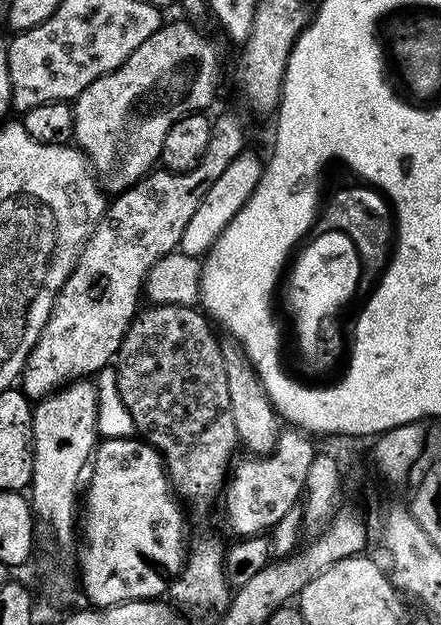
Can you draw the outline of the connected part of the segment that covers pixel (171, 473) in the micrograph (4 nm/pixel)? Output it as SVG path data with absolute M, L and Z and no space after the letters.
M158 303L146 308L146 311L144 308L134 315L115 356L119 397L123 397L127 413L131 413L136 434L160 453L174 496L188 510L190 507L193 511L209 511L213 502L220 497L221 490L224 487L226 490L231 464L235 459L233 450L238 450L239 447L235 421L231 421L227 365L221 352L222 340L217 339L213 332L214 324L196 306L180 307Z

